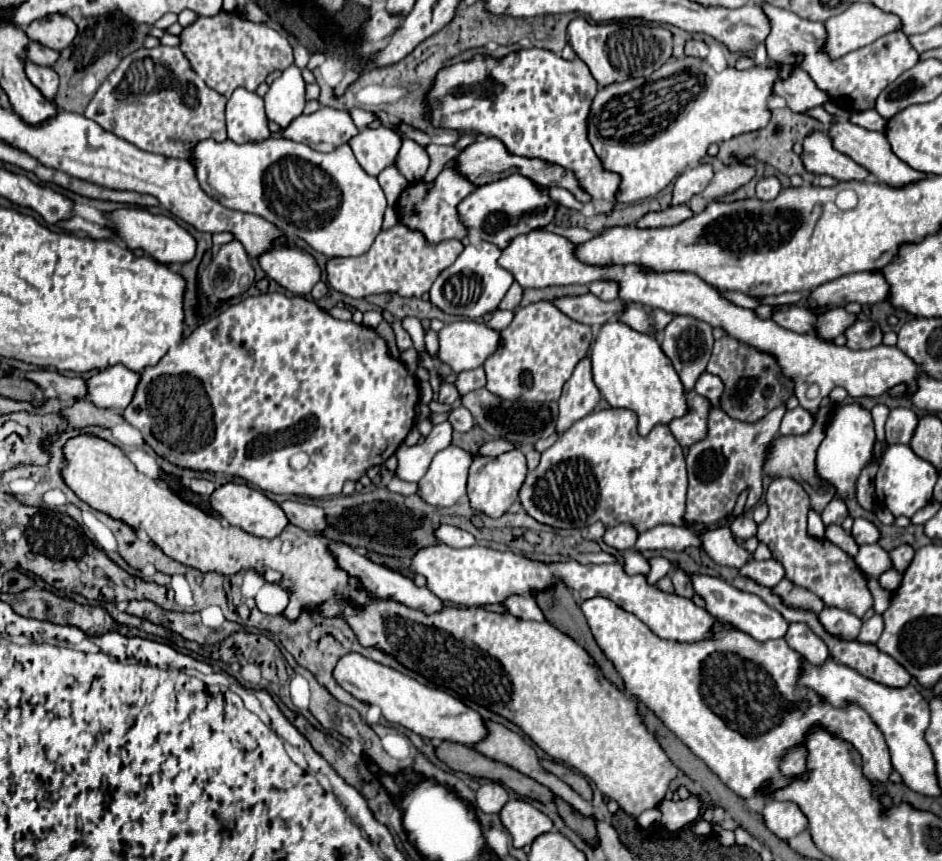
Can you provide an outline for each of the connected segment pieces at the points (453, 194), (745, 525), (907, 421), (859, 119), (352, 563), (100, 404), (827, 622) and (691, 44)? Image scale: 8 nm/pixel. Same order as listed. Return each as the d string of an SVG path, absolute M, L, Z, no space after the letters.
M451 160L445 164L443 172L437 176L435 182L427 184L421 180L403 190L399 198L401 222L407 224L409 228L421 230L431 244L439 244L449 238L463 240L467 236L467 230L465 226L461 226L461 220L457 218L457 202L461 202L461 198L465 198L473 190L475 186L467 178L461 178L461 174L457 174L457 168L453 166L453 160Z
M739 516L739 518L733 522L733 534L735 534L735 538L747 540L747 538L755 536L755 532L757 532L757 524L755 524L753 518L749 518L749 516Z
M893 408L885 424L887 444L909 444L917 428L917 414L911 408Z
M863 110L863 112L853 112L851 118L849 118L853 124L857 126L863 126L867 130L877 130L877 132L883 132L885 130L885 118L881 118L875 110Z
M331 544L329 550L333 552L333 556L337 558L339 566L341 566L345 572L357 576L357 578L363 582L363 588L365 588L365 592L367 592L369 596L377 596L377 598L381 598L381 600L393 598L393 600L397 600L397 602L401 602L401 604L405 604L405 606L409 606L409 608L417 608L417 610L423 610L423 612L427 612L427 614L441 610L443 602L441 602L429 588L425 588L425 586L423 586L423 588L417 588L411 578L405 578L405 576L401 576L399 572L393 572L393 570L385 568L385 566L379 566L379 564L371 562L367 556L353 552L351 546Z
M115 364L105 370L99 370L91 378L85 380L87 386L87 400L93 402L97 408L121 408L129 406L133 398L133 390L137 388L139 374Z
M823 608L817 614L817 620L825 628L827 634L841 638L841 640L855 640L859 630L861 630L861 620L847 610L837 610L837 608Z
M689 40L685 46L685 54L687 56L697 56L697 58L705 58L709 54L709 46L703 40Z

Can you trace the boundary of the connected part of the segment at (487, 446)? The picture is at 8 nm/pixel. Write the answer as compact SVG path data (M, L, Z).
M497 438L497 440L485 442L485 444L479 448L479 452L481 452L481 456L499 456L499 454L505 454L505 452L509 452L509 450L513 450L513 448L515 448L513 442L507 442L507 440Z

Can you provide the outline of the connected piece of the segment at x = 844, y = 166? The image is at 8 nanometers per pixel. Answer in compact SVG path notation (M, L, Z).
M827 128L805 136L801 160L805 170L811 174L827 174L837 180L865 180L869 176L863 166L833 148Z

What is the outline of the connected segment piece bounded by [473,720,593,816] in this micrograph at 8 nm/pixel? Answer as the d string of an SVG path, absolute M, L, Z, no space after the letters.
M485 720L485 728L487 728L487 736L485 736L481 742L473 744L473 748L475 748L477 752L481 752L483 756L487 756L487 758L491 758L491 760L503 762L503 764L507 764L507 766L511 766L511 768L519 770L521 774L525 774L525 776L529 776L529 778L533 778L533 780L537 780L539 784L547 786L555 796L559 796L559 798L563 798L565 802L569 802L569 804L571 804L575 810L579 810L581 814L585 814L585 816L593 816L591 804L589 804L589 802L585 802L577 792L569 790L569 786L565 786L565 782L561 782L557 776L553 776L551 772L543 770L543 768L541 768L541 764L539 764L539 760L537 760L535 750L533 750L533 748L531 748L531 746L529 746L529 744L527 744L519 734L515 734L515 732L511 732L509 728L505 728L503 724L497 724L497 722L491 722L491 720Z

